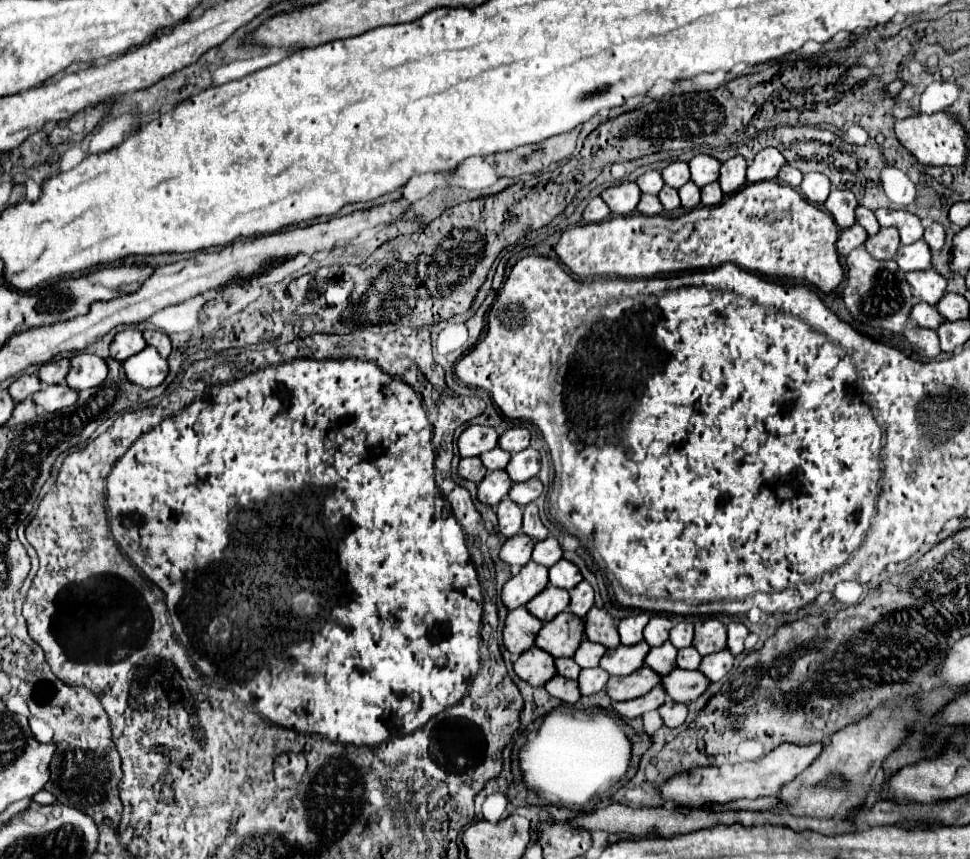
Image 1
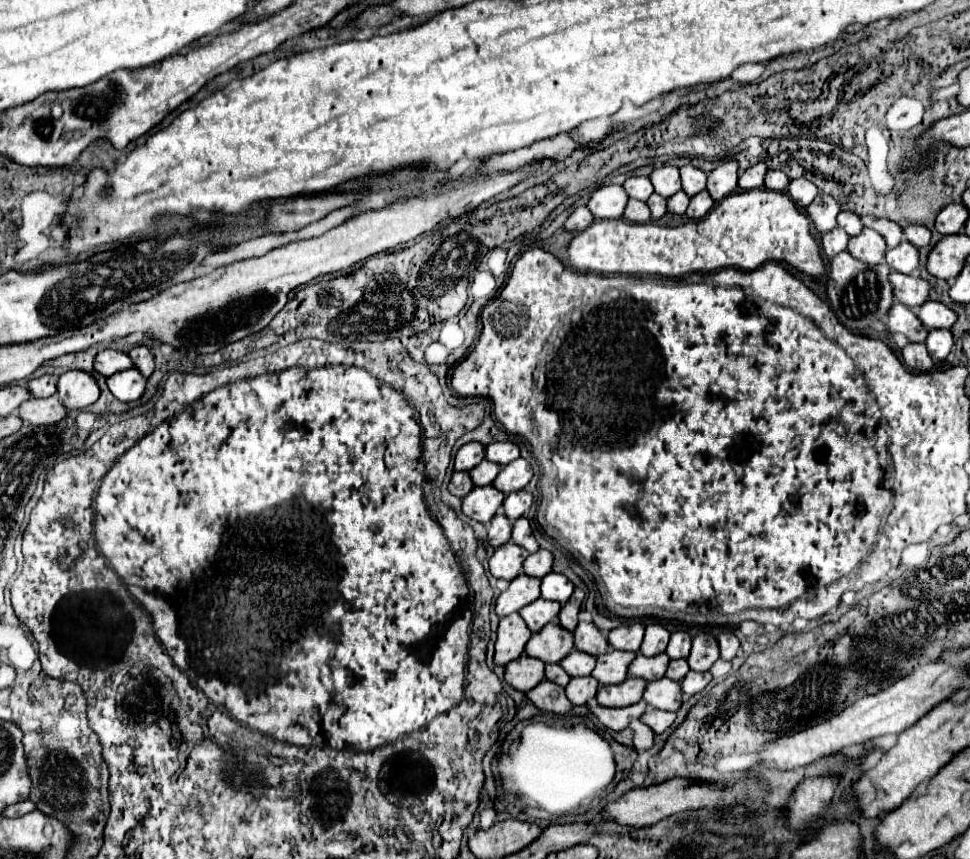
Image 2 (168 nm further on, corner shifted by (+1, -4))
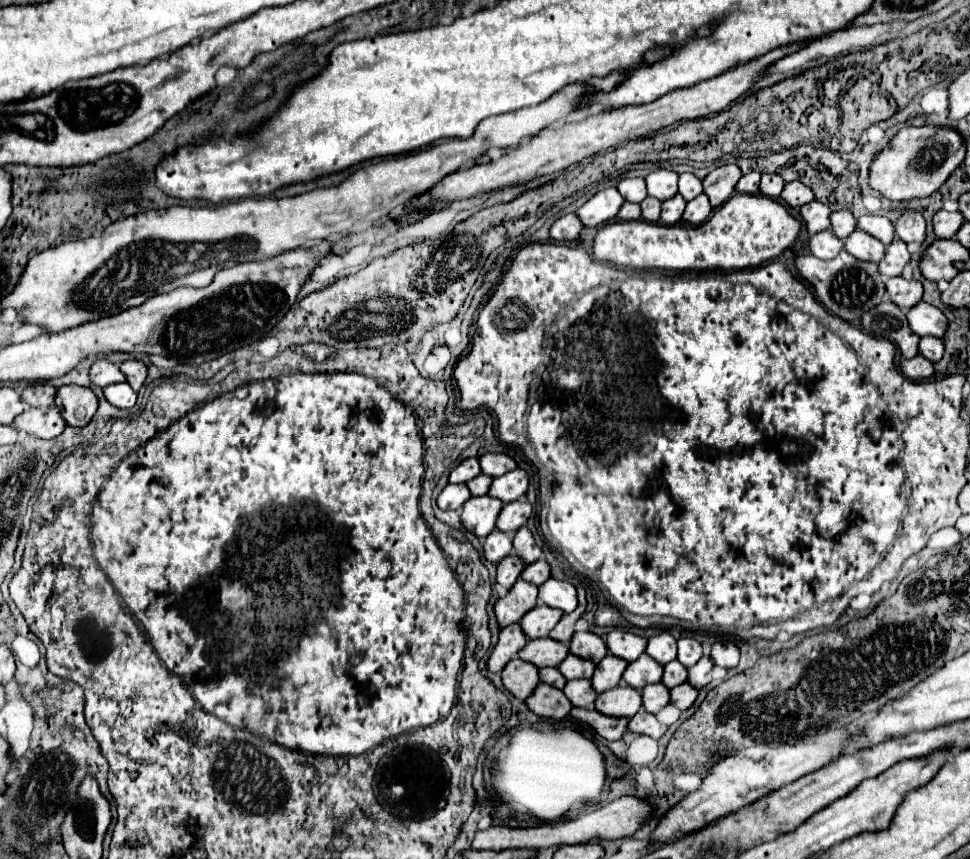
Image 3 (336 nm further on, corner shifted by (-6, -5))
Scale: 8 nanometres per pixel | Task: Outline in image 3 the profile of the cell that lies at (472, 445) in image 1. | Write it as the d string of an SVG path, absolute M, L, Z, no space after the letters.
M466 458L462 460L452 472L450 472L450 482L458 484L458 482L468 482L474 476L480 474L480 462L478 458Z

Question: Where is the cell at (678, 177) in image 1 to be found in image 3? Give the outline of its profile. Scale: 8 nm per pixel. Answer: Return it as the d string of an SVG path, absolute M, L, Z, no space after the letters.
M656 170L646 176L648 194L658 200L668 200L678 194L678 174L672 170Z

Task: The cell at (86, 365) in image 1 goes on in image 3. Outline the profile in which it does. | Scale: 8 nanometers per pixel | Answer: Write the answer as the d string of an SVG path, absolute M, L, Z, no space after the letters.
M68 384L58 388L56 404L68 426L86 426L96 414L98 398L88 386Z

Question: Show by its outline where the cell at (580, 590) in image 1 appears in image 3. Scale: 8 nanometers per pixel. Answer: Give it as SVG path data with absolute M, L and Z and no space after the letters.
M580 596L578 608L574 612L570 612L570 614L564 614L562 620L554 626L554 632L550 632L550 636L554 640L560 640L560 642L570 642L570 638L574 634L574 624L584 614L584 608L586 608L586 600L584 600L584 596Z

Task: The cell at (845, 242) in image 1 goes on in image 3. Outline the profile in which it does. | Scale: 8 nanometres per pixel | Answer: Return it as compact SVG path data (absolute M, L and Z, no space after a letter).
M830 230L810 236L808 246L810 246L810 252L822 260L830 260L830 258L838 256L840 250L844 250L844 242L838 236L834 236L834 232L830 232Z

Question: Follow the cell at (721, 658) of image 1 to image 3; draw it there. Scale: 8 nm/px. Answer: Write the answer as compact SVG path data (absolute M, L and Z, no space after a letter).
M688 682L680 684L678 688L672 688L672 704L676 704L680 710L686 710L694 704L694 700L698 698L698 690L694 686L690 686Z

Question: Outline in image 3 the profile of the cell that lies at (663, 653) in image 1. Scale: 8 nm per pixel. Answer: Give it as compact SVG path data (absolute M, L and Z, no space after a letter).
M642 654L638 660L628 664L622 680L632 688L642 690L648 684L660 682L662 674L664 674L664 668L660 664L656 664L656 660L650 658L648 654Z

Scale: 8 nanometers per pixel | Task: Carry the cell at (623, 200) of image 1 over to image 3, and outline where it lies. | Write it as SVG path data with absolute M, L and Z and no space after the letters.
M606 188L594 194L582 208L578 208L576 214L580 216L584 226L598 226L602 222L616 218L624 202L626 200L618 194L616 188Z

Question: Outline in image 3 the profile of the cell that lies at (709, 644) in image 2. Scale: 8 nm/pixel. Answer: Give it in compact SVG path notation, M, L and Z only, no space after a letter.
M702 656L694 666L688 668L688 682L694 684L696 688L706 686L712 680L712 658L710 656Z

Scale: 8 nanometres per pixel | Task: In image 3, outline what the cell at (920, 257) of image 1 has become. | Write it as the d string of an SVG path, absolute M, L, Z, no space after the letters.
M896 238L888 248L886 248L886 256L880 262L880 272L884 278L890 276L900 276L904 266L910 262L910 252L906 248L906 242L902 242L900 238Z

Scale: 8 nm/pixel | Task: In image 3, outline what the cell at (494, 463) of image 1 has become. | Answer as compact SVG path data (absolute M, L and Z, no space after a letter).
M478 474L474 480L466 482L466 486L470 488L470 494L472 496L482 496L490 490L490 484L492 484L492 478L486 476L486 474Z

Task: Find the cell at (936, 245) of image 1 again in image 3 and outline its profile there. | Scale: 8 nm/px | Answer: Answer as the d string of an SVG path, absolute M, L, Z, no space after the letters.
M906 210L900 220L894 224L896 236L902 238L904 242L924 242L926 240L926 222L920 212L916 210Z

